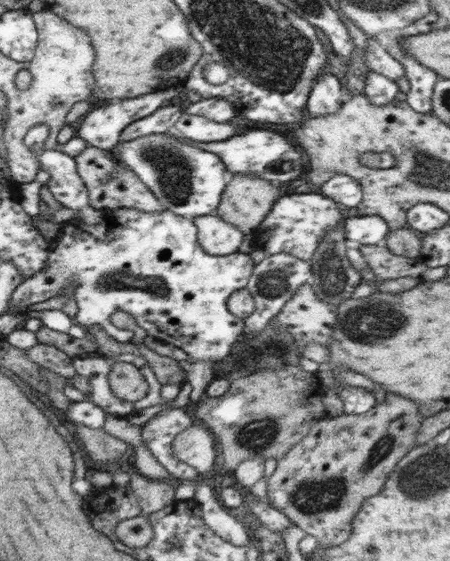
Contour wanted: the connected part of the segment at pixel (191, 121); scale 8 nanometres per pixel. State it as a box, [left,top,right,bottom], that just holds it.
[174,113,236,143]

